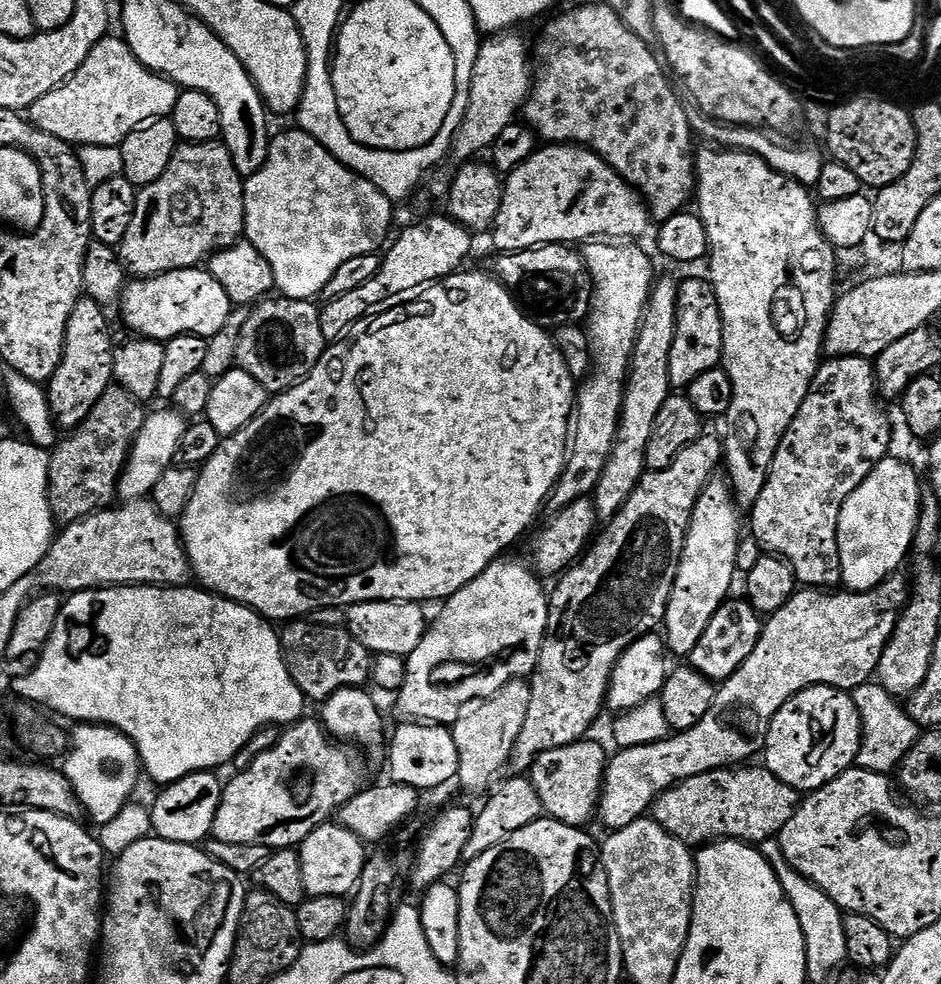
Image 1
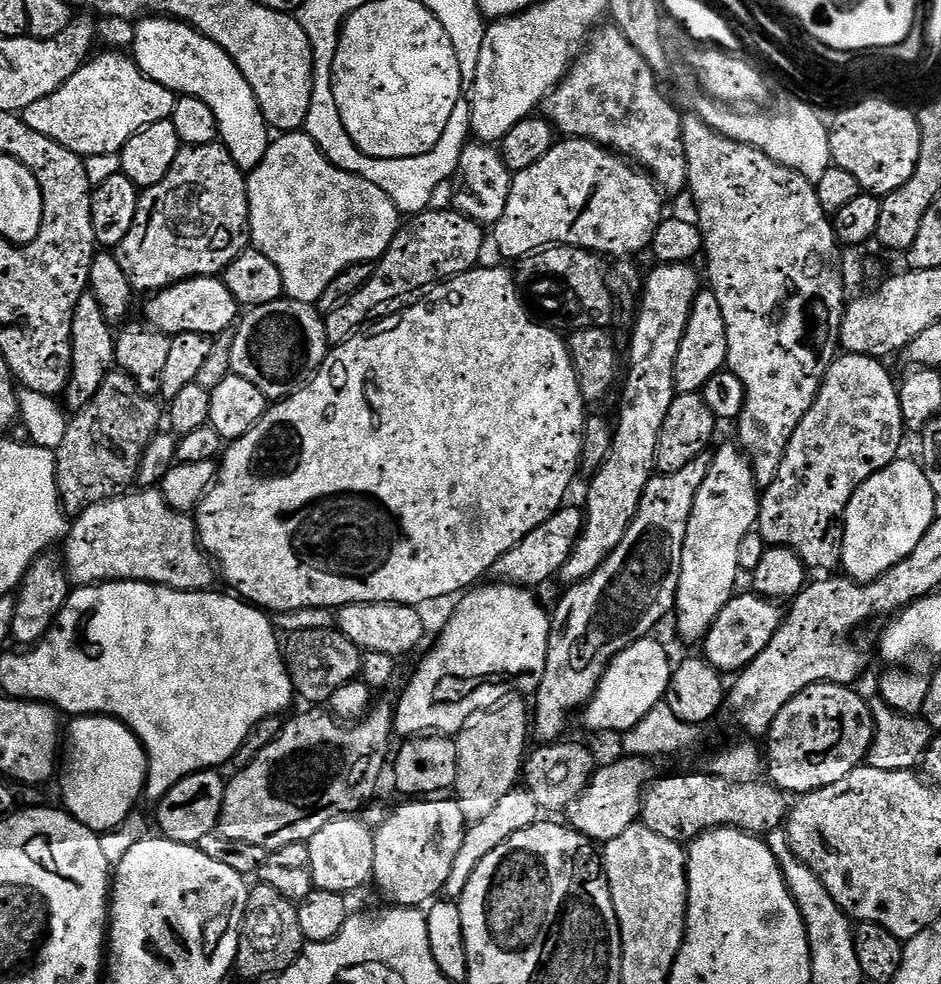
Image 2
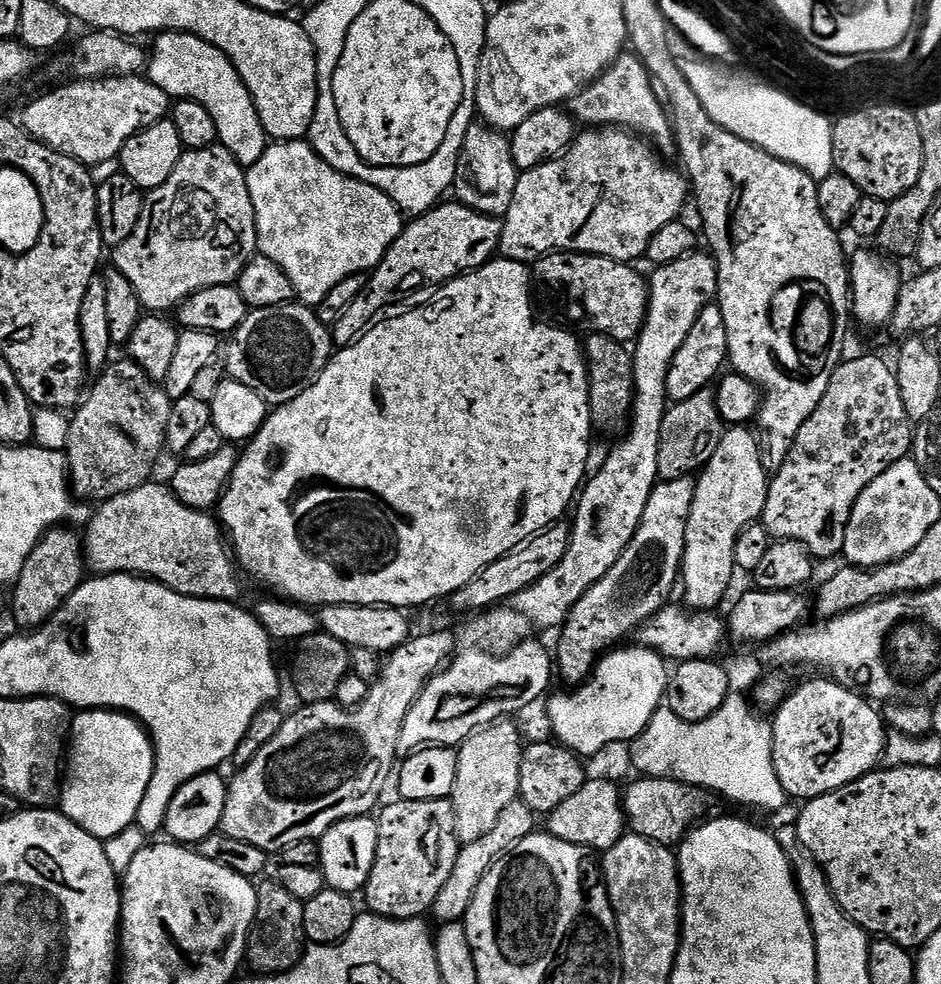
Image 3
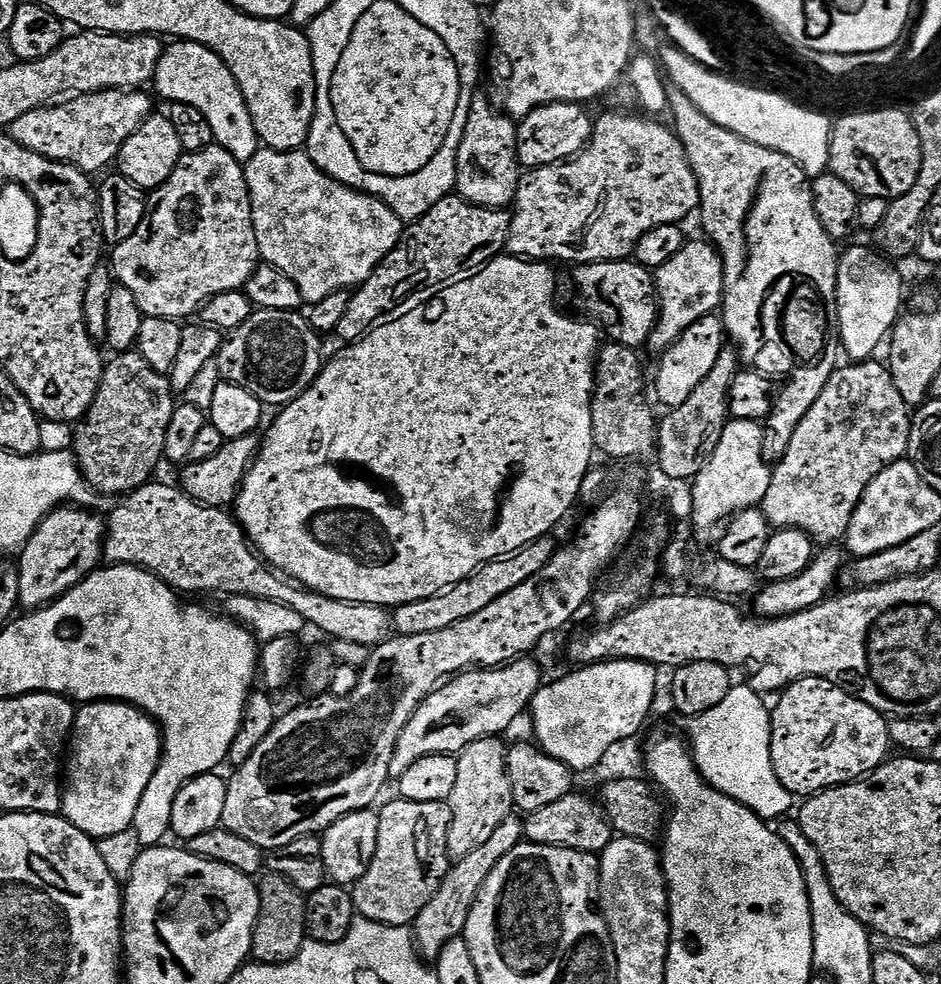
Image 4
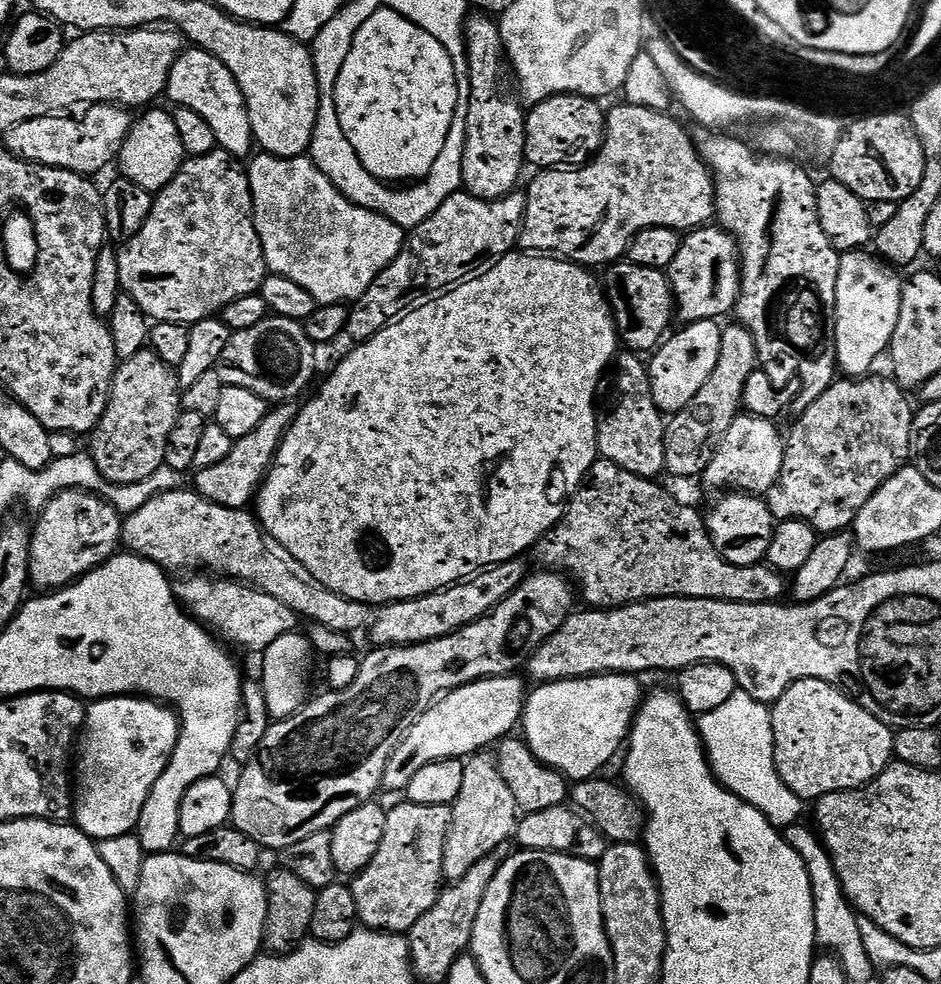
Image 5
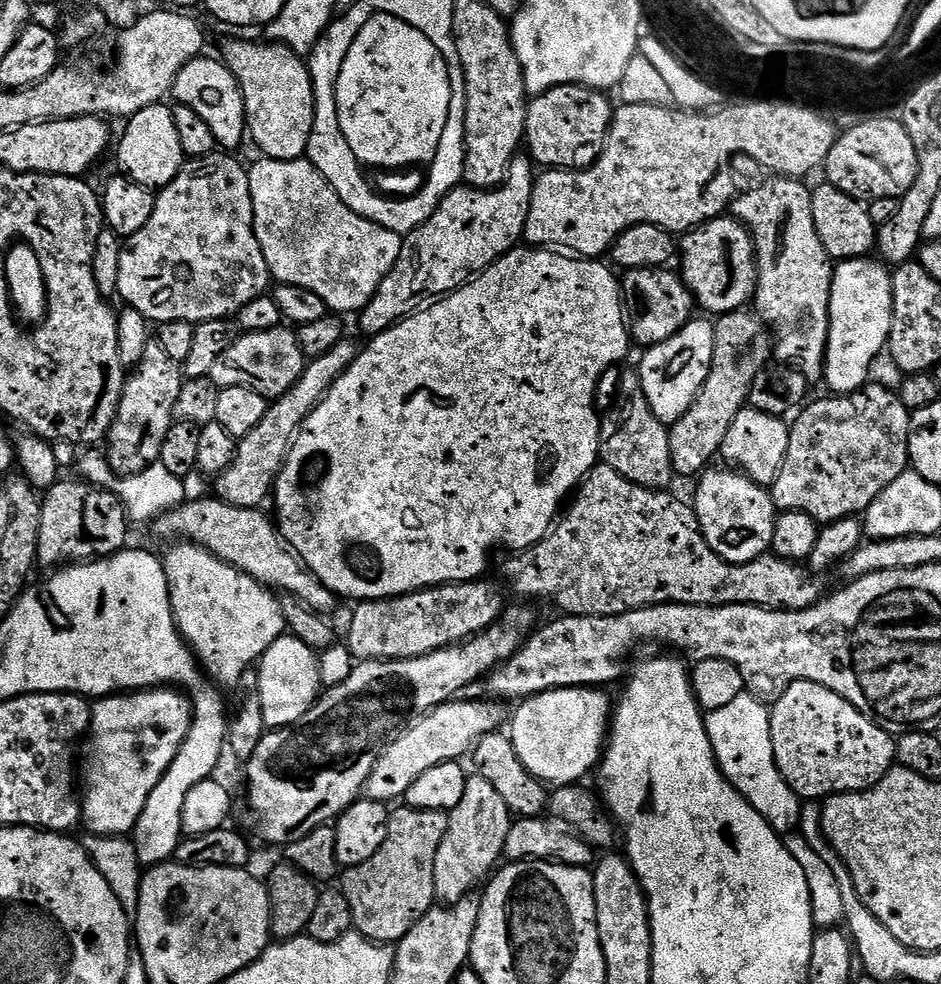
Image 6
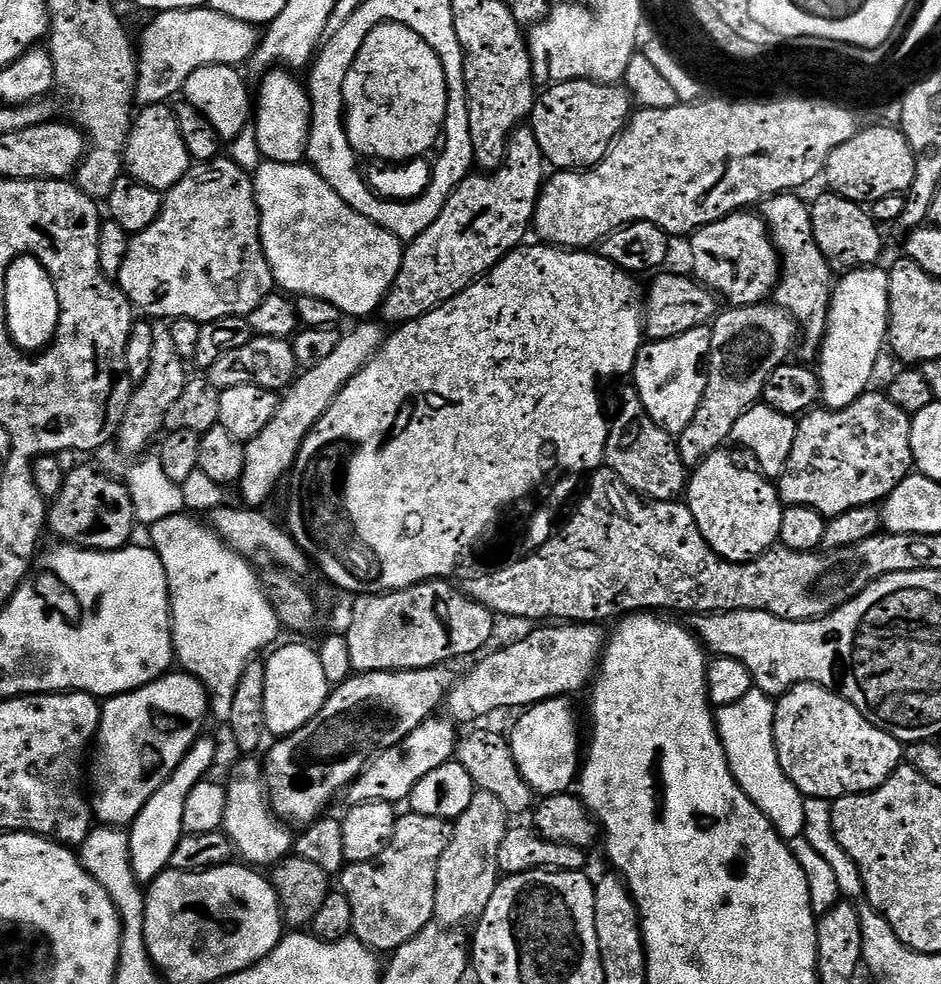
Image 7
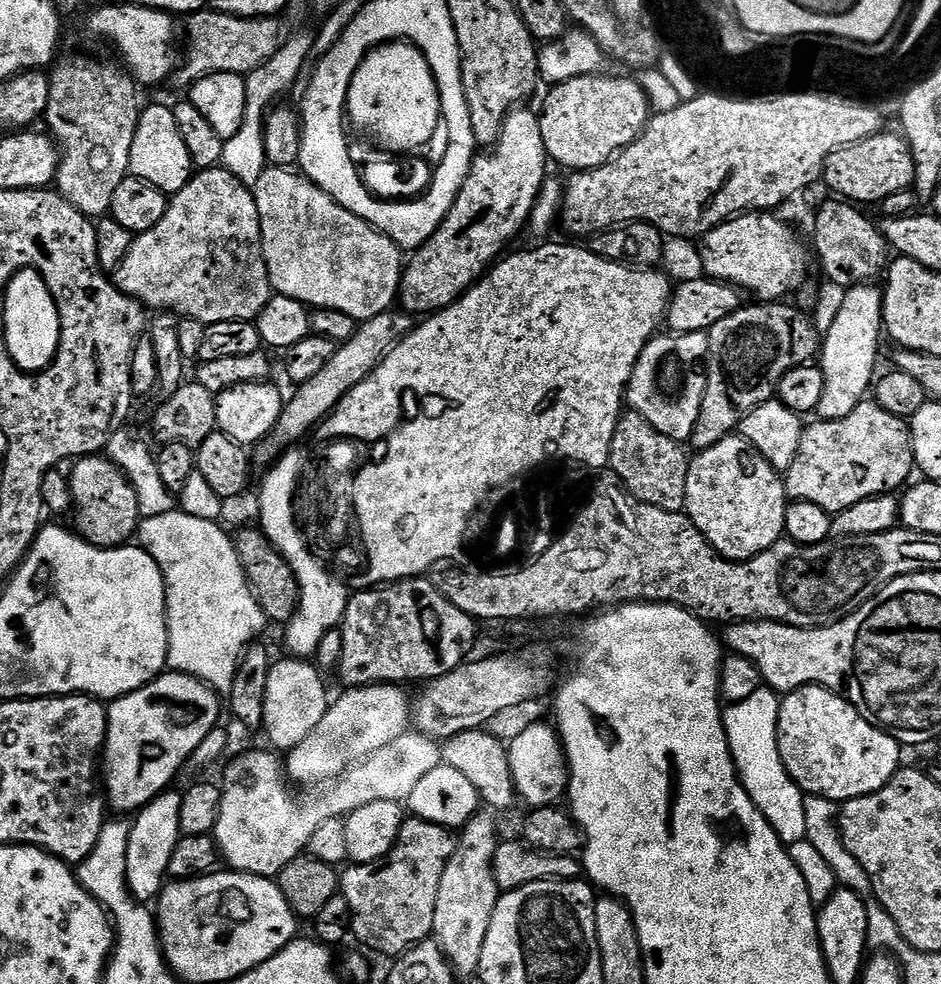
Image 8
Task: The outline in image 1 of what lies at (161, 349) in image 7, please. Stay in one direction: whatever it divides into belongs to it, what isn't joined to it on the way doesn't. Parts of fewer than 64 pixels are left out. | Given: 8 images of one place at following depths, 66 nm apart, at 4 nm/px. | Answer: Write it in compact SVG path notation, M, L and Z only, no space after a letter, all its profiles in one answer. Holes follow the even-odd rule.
M110 386L98 398L94 410L77 428L51 449L48 457L48 497L52 519L67 526L93 516L117 499L120 474L124 471L132 442L144 425L146 408L125 388Z

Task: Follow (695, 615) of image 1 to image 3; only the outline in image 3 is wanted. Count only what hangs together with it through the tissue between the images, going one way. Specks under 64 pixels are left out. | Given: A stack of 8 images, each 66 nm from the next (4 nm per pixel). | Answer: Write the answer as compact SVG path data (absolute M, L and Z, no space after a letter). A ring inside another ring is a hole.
M748 426L729 427L714 450L714 458L700 469L695 481L696 493L684 535L683 603L692 610L712 610L727 594L732 572L737 571L734 546L740 532L764 514L770 474L762 466L757 433Z

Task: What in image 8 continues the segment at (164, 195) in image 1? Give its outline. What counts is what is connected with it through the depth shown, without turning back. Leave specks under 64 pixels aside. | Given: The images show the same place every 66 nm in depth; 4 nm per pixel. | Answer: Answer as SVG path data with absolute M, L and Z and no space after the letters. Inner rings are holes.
M223 166L197 171L188 184L169 199L162 222L133 239L130 254L126 254L116 268L114 283L121 292L140 301L145 309L163 310L180 318L189 316L205 326L214 322L255 321L274 295L264 257L255 191Z

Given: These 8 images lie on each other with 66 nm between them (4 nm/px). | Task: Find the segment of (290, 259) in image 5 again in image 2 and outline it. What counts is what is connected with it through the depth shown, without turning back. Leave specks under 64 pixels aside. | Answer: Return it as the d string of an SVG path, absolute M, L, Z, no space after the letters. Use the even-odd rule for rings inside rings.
M303 130L277 135L269 143L260 165L252 172L247 173L246 179L248 181L248 234L251 247L266 254L266 258L270 258L270 262L274 262L274 266L278 266L278 274L282 274L284 283L284 296L289 300L315 305L316 300L322 298L322 290L326 290L326 286L330 286L330 282L334 282L334 278L338 278L338 274L342 274L342 270L355 264L372 264L379 261L380 257L384 255L384 251L390 246L390 242L394 242L397 232L402 227L402 213L396 209L389 196L378 186L374 186L374 182L366 182L366 178L362 178L358 174L350 174L346 170L334 166L334 162L330 162L326 158L326 154L322 154L320 147Z

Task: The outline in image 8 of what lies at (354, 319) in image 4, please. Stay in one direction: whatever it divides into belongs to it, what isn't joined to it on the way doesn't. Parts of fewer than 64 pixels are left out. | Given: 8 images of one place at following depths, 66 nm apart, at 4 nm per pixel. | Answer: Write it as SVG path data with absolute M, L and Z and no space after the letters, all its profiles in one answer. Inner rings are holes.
M528 106L513 108L489 152L492 152L489 156L480 154L473 159L472 169L468 172L466 182L462 182L462 190L458 190L458 198L454 198L454 206L450 206L448 217L421 248L411 253L412 261L409 264L407 261L400 277L398 304L403 311L409 314L431 314L441 308L448 308L501 259L505 251L503 248L529 223L536 198L550 169L548 151L542 142L539 115L535 111L531 112Z

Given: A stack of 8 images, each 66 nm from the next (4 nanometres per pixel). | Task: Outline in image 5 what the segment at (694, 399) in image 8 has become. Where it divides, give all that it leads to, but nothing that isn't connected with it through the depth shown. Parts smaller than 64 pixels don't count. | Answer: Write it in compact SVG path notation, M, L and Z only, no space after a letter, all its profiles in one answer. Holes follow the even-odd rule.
M712 318L684 324L681 332L673 331L651 353L647 361L650 386L654 390L654 402L661 412L675 414L683 410L692 401L694 394L706 386L710 374L714 374L714 366L718 366L718 354L724 345L721 325L716 324L719 323Z

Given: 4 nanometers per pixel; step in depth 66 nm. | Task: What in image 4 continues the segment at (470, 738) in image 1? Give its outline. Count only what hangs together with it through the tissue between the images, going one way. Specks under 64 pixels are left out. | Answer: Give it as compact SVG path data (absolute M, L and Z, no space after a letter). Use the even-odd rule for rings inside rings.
M487 736L459 753L458 782L454 782L454 790L450 797L452 821L448 831L448 850L453 857L468 856L480 846L486 846L486 842L490 842L498 826L502 826L506 818L513 815L512 787L508 777L508 748L502 741L503 739Z

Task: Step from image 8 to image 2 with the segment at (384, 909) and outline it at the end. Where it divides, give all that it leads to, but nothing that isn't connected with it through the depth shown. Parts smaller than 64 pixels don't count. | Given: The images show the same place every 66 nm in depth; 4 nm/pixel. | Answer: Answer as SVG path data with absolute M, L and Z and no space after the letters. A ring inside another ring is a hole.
M412 798L401 806L397 812L389 811L385 815L382 826L375 829L374 835L374 870L372 880L376 888L389 901L389 905L397 908L419 908L431 905L443 893L446 878L450 878L450 870L454 870L454 858L462 846L462 838L466 831L466 821L462 814L462 806L454 798Z

